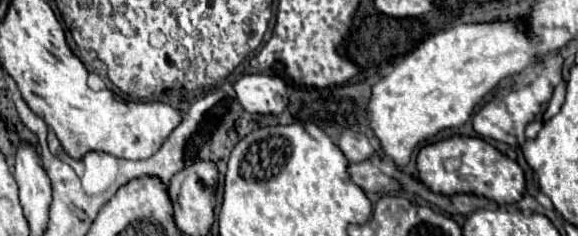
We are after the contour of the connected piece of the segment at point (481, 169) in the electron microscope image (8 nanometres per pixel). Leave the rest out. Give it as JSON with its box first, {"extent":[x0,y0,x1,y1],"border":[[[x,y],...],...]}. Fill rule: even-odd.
{"extent":[418,134,526,204],"border":[[[454,134],[434,144],[422,146],[418,152],[418,172],[420,172],[420,180],[434,192],[442,192],[442,194],[474,192],[498,204],[518,202],[526,188],[524,170],[518,166],[518,162],[510,160],[506,154],[496,150],[492,144],[476,136]],[[510,170],[512,170],[512,176],[510,176]]]}

